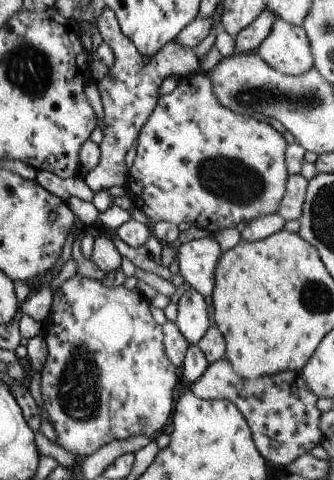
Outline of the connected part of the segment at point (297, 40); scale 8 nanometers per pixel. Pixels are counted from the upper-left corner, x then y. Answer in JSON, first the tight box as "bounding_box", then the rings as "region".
{"bounding_box":[254,16,313,75],"region":[[[278,16],[254,52],[268,66],[287,75],[304,74],[313,66],[311,48],[302,27],[288,24]]]}

